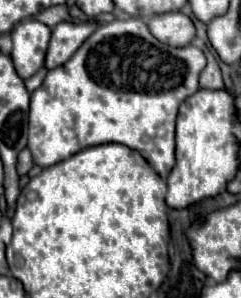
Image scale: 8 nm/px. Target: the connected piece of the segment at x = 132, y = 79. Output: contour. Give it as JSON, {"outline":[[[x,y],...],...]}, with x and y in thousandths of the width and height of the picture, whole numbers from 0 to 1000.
{"outline":[[[585,60],[419,81],[270,215],[203,235],[178,282],[145,309],[129,309],[112,490],[137,517],[145,550],[195,564],[203,550],[237,550],[237,537],[278,537],[336,497],[485,477],[610,517],[610,550],[685,604],[726,550],[734,362],[768,329],[801,322],[834,295],[826,248],[851,215],[859,201],[842,168],[801,148],[718,161],[660,141]]]}

